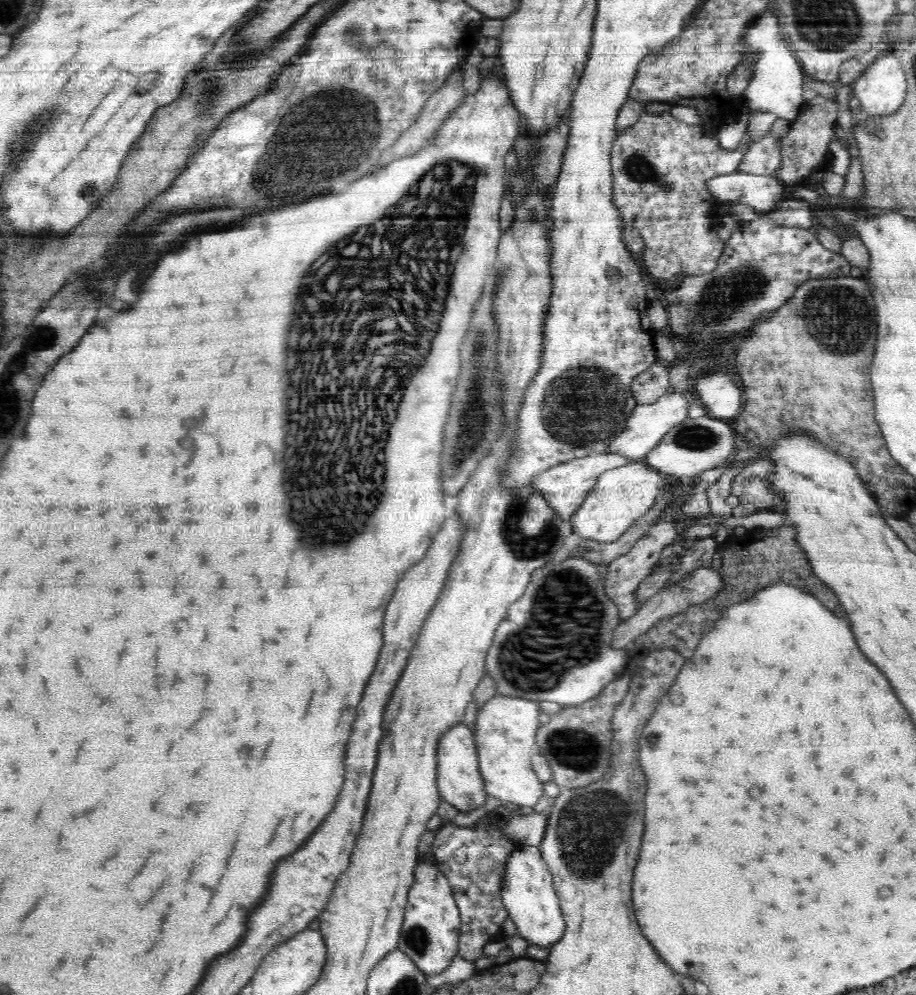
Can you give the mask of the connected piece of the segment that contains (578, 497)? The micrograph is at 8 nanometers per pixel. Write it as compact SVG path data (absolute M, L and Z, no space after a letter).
M594 452L591 456L558 464L548 471L536 475L532 484L536 493L542 493L544 499L550 503L550 509L554 509L563 518L563 521L566 521L570 520L586 496L595 488L600 474L628 464L631 464L631 460L624 456L618 456L616 453Z

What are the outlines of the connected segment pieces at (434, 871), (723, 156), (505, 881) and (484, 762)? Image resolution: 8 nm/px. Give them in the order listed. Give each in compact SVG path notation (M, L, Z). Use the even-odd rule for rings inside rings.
M431 854L417 861L414 874L397 948L429 977L444 972L458 955L462 920L446 876L439 871Z
M668 111L656 115L644 112L643 116L640 116L640 120L638 120L636 124L628 127L624 132L620 132L620 134L614 138L614 142L612 142L612 201L614 201L614 205L616 205L616 208L620 211L620 216L622 217L625 226L633 227L634 230L638 231L644 239L644 256L642 256L642 260L644 260L644 266L646 266L648 272L650 272L650 274L652 274L656 279L664 278L667 280L672 278L672 276L676 276L676 274L684 274L684 276L700 276L708 274L708 272L716 270L716 264L718 264L718 260L723 254L722 252L724 252L724 245L720 242L717 235L718 232L716 231L718 230L719 223L721 221L721 216L716 215L716 212L722 202L711 196L711 194L706 190L707 186L705 186L705 184L707 183L707 180L716 178L717 176L738 171L738 166L740 166L743 155L749 147L750 140L746 131L744 132L744 138L742 138L740 146L738 146L736 150L722 150L718 144L718 140L716 140L716 134L711 132L710 128L711 127L704 124L694 126L686 125L674 119L671 112Z
M521 845L508 856L503 870L500 896L507 913L517 926L517 932L529 945L547 947L556 944L564 936L564 919L552 875L544 862L541 850L536 846Z
M498 696L490 698L476 714L475 743L478 757L478 768L482 779L484 779L484 789L486 792L498 798L502 803L516 804L516 806L534 807L540 798L546 797L544 794L544 783L531 767L531 758L536 752L536 734L541 728L538 722L540 716L540 705L533 700L516 698L515 696Z

